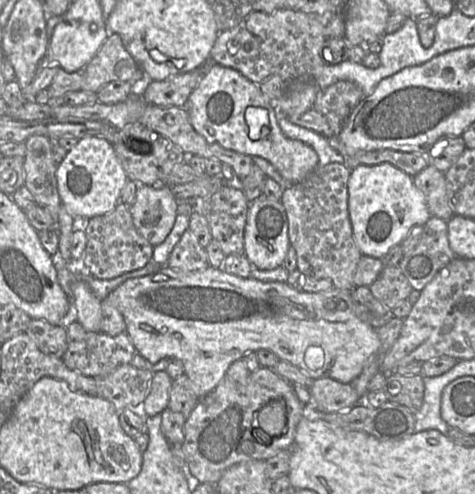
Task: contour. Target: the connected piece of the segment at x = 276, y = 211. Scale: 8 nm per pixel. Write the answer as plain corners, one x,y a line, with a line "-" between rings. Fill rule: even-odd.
261,195
250,202
244,230
244,250
251,264
261,270
281,266
289,247
288,218
281,200

